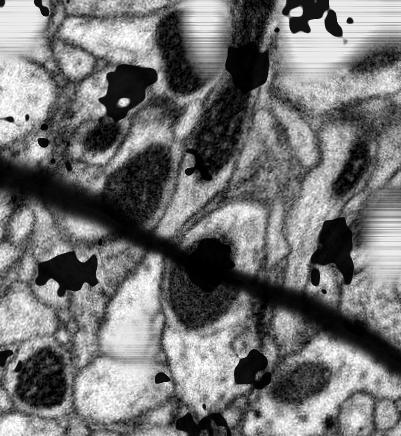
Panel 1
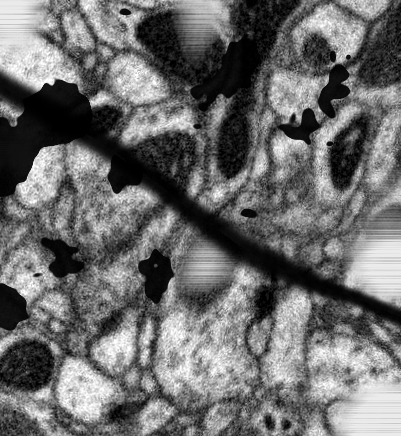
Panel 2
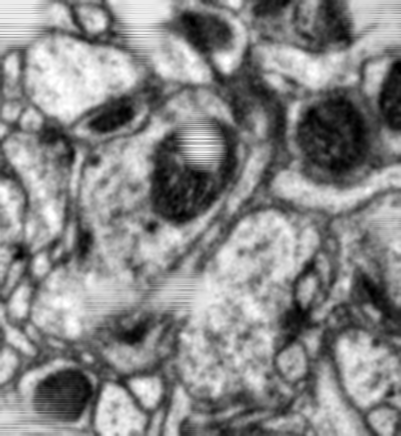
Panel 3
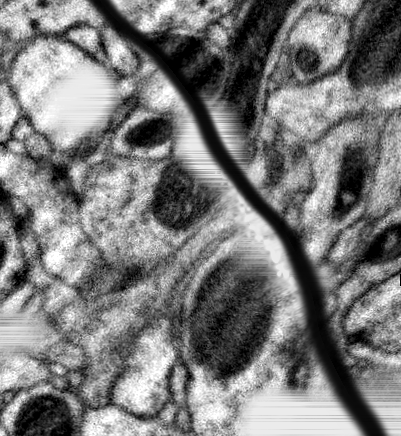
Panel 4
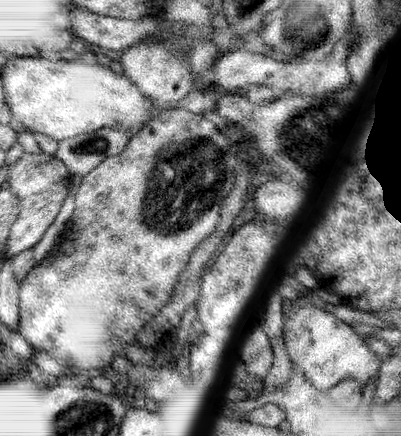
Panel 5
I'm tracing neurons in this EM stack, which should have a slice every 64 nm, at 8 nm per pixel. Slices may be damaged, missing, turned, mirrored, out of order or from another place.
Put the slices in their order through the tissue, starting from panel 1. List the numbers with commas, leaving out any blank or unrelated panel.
1, 4, 2, 3, 5

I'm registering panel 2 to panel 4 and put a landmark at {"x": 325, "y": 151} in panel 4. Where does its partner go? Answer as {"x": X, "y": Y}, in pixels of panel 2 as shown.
{"x": 319, "y": 140}

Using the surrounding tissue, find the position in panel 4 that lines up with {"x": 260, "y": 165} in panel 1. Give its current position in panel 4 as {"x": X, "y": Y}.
{"x": 264, "y": 183}

